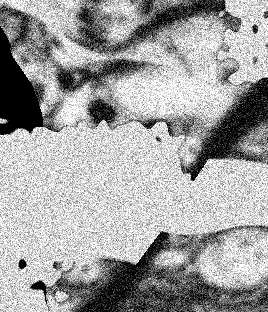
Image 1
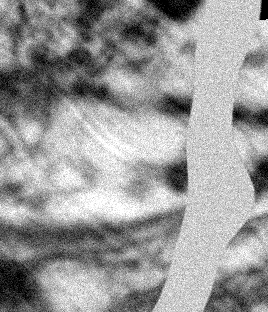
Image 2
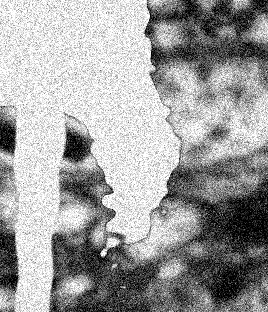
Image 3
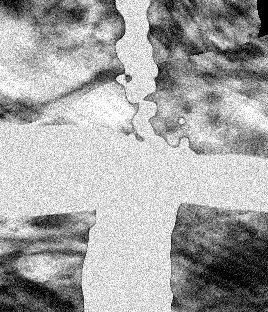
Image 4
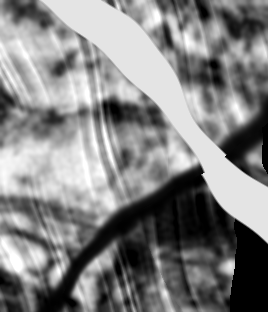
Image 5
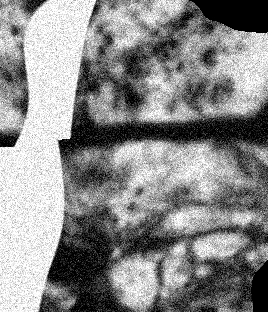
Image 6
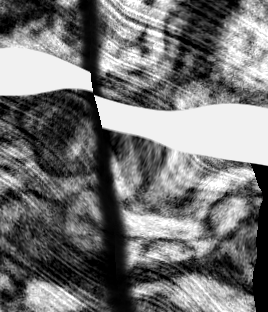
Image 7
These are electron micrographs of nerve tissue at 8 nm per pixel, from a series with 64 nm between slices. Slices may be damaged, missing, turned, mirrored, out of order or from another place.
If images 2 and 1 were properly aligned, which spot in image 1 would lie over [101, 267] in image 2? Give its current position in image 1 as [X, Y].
[190, 246]

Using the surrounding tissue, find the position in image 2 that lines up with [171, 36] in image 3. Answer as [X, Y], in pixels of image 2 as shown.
[65, 81]

